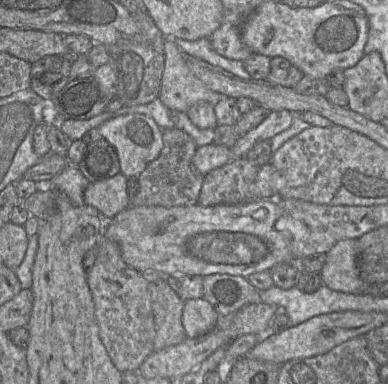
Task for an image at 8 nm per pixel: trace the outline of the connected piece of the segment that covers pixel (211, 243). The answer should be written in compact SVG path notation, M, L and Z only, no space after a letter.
M277 198L274 199L255 199L250 202L238 205L213 205L213 206L201 206L199 204L190 206L174 206L174 207L162 207L162 206L133 206L126 208L122 212L118 213L115 217L107 220L103 229L103 235L108 239L116 242L119 245L122 259L130 267L140 271L158 271L167 276L172 275L200 275L206 276L210 274L229 274L236 276L248 277L249 275L269 271L273 266L292 261L291 250L288 240L278 232L274 225L276 220L283 214L282 206Z

